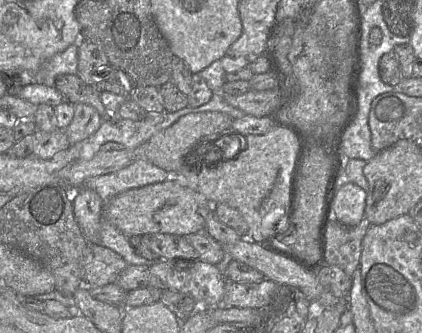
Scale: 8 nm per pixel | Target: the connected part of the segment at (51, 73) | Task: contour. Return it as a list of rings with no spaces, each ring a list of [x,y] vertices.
[[[73,44],[63,52],[54,55],[36,74],[33,83],[52,87],[61,75],[77,75],[78,46]]]

